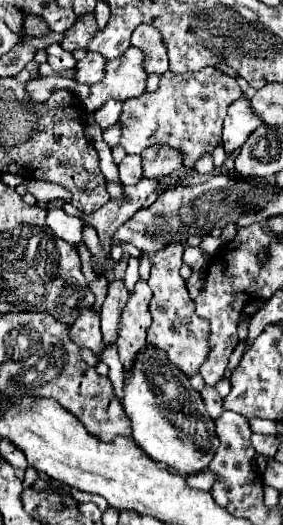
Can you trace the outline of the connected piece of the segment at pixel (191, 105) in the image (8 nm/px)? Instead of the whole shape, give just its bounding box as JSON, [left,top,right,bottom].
[120,67,242,167]

